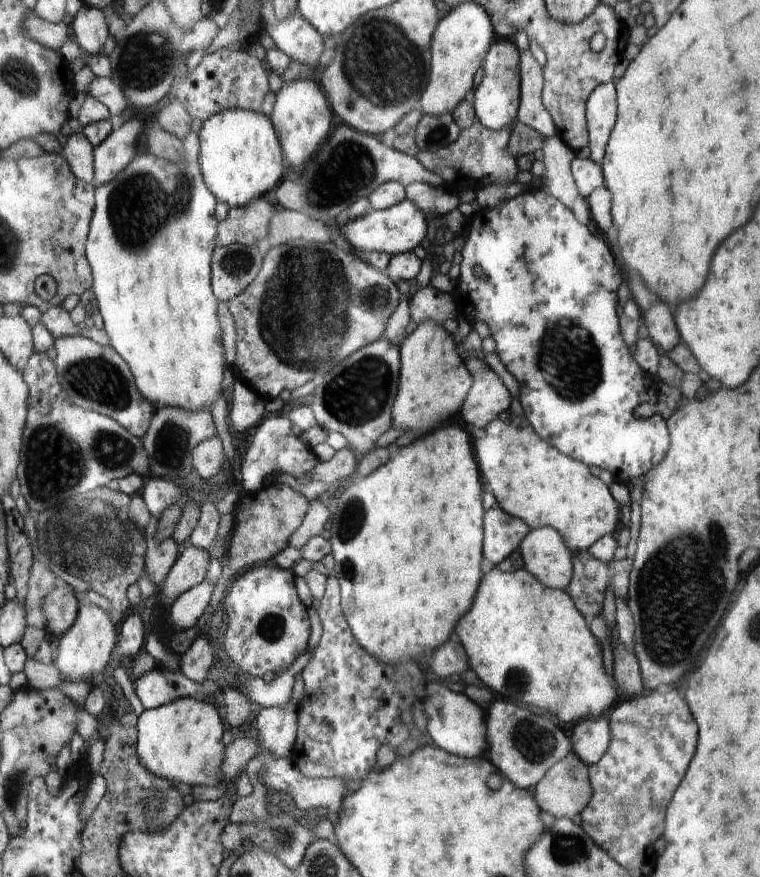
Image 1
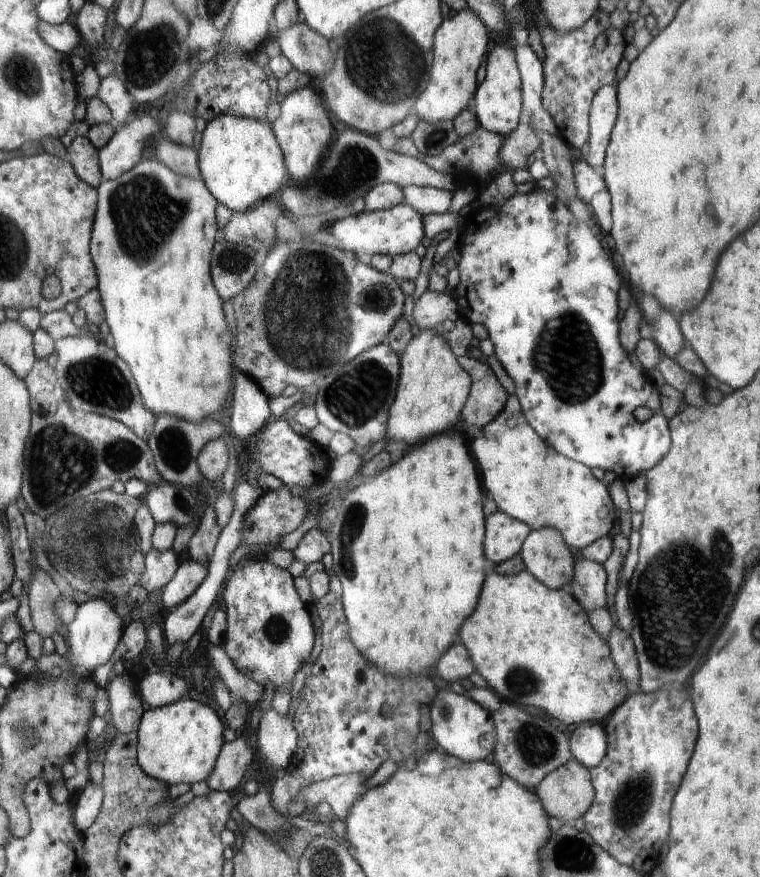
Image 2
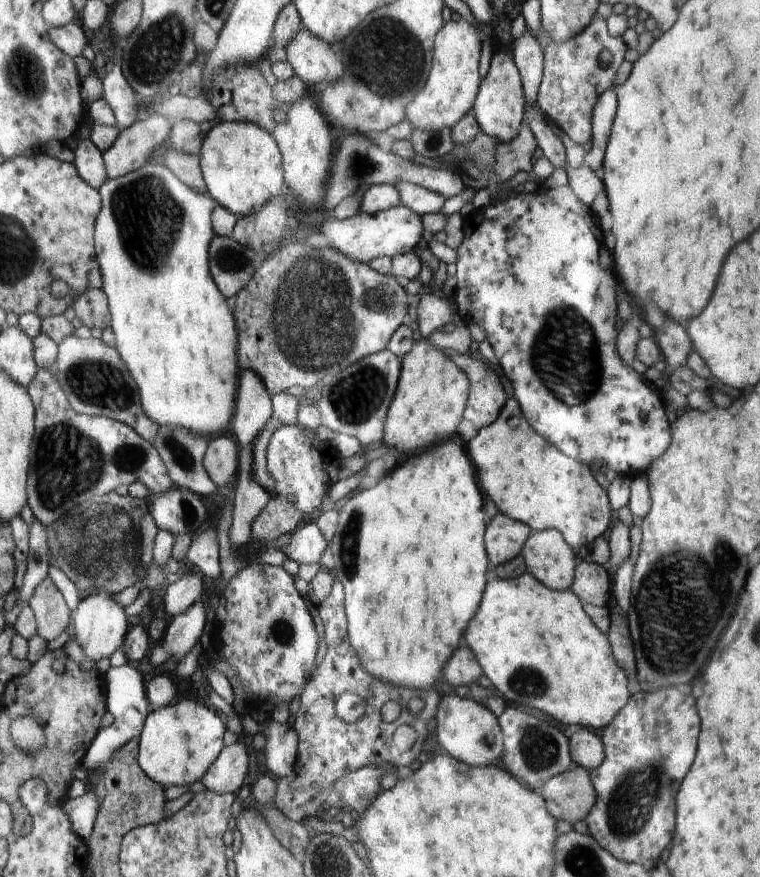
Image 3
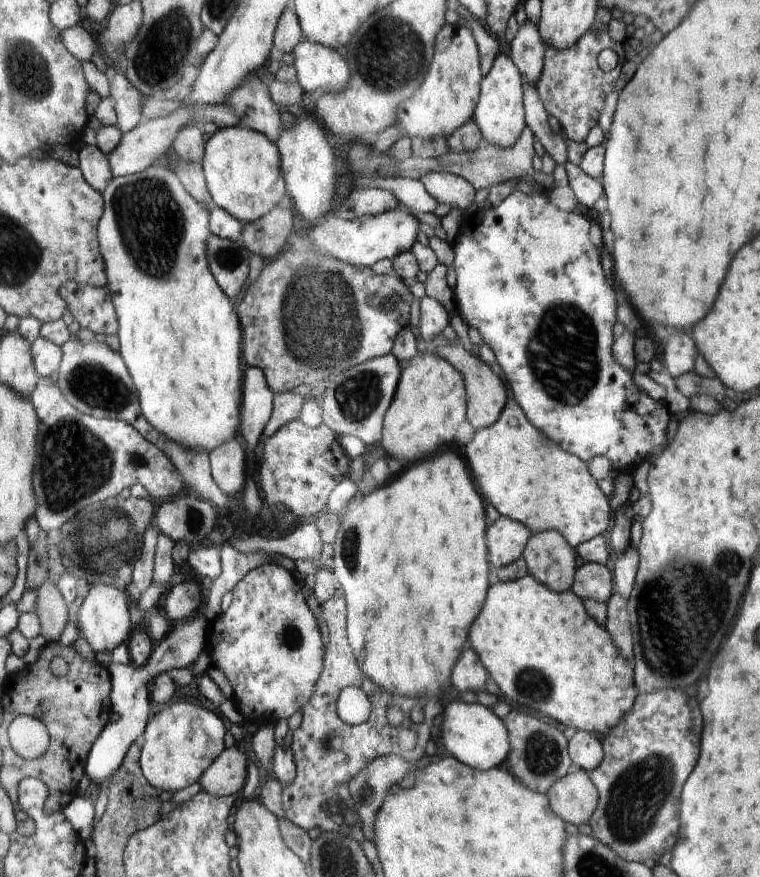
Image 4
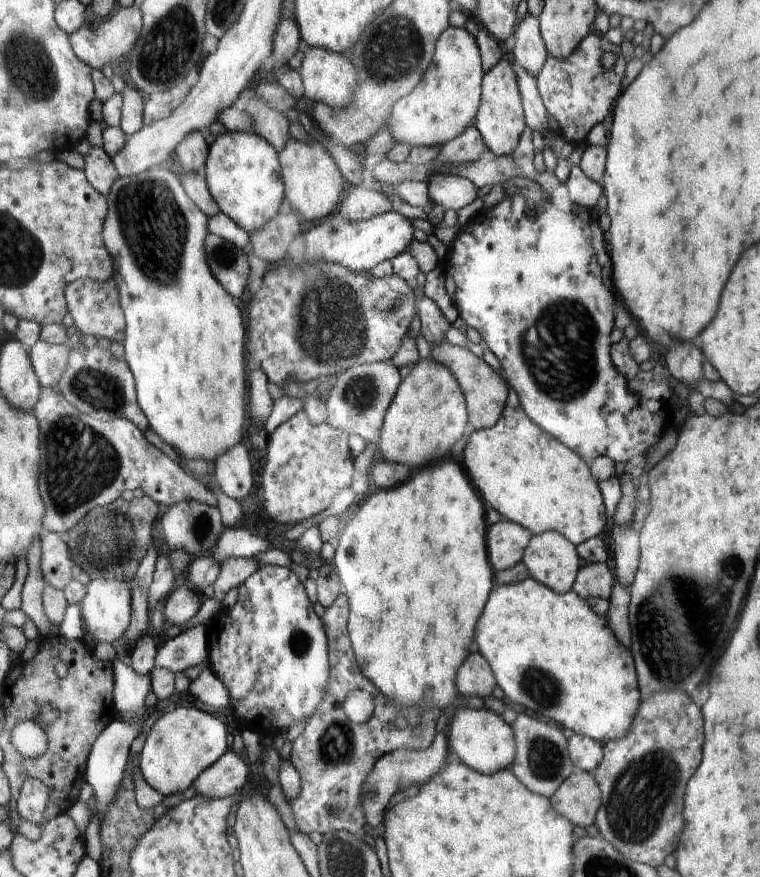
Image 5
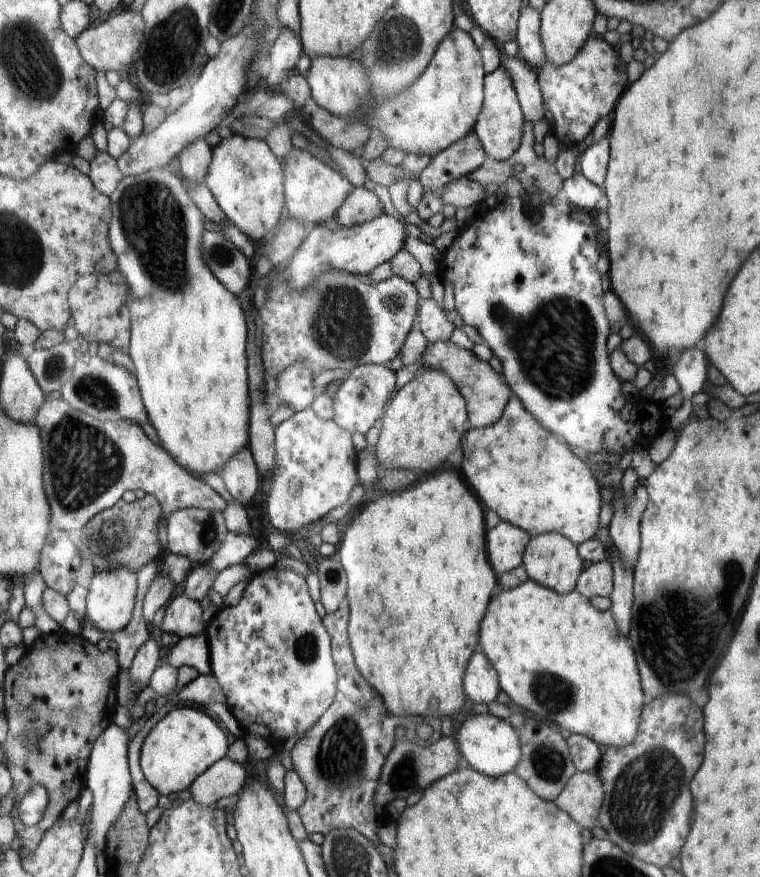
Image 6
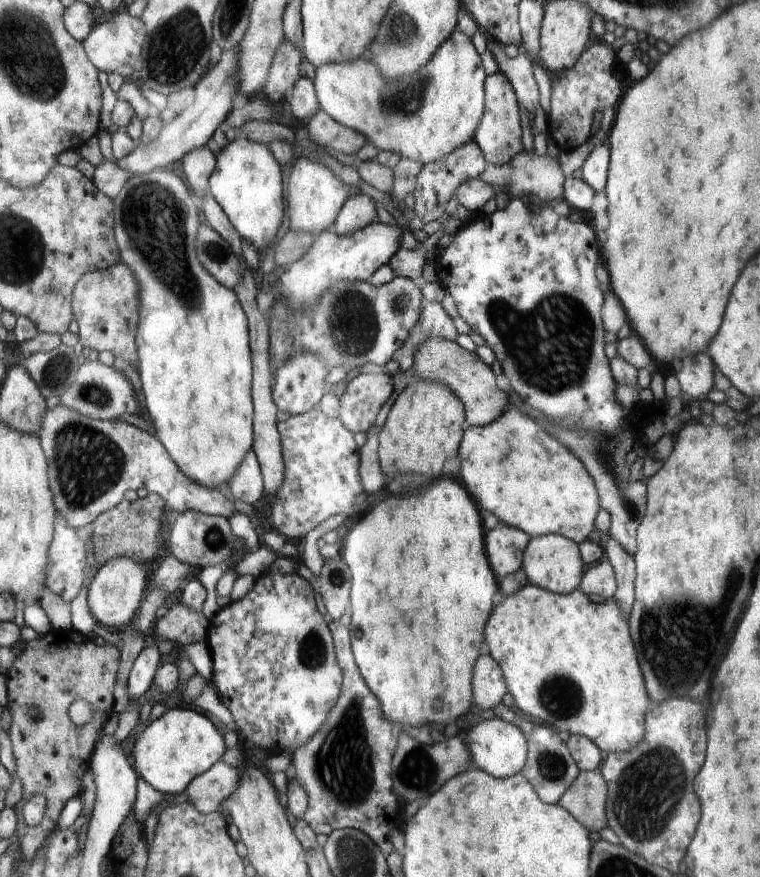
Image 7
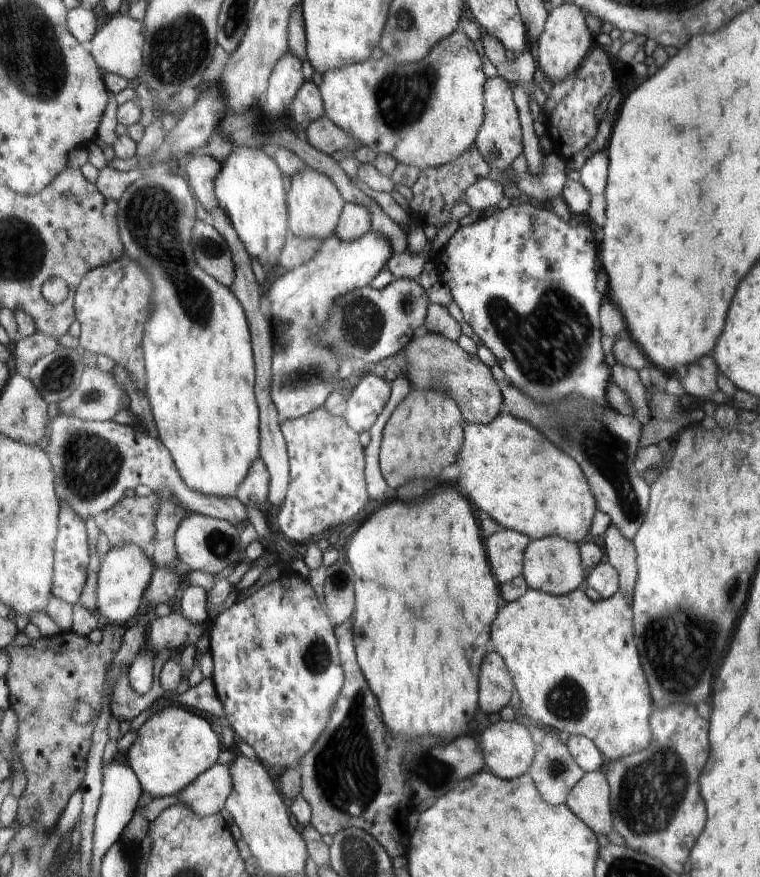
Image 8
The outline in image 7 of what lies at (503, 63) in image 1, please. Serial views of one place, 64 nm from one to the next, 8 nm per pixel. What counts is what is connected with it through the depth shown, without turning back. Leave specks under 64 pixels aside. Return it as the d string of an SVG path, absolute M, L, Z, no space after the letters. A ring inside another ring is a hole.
M498 72L488 77L486 84L486 112L483 114L482 124L475 130L473 138L478 143L488 163L492 162L492 164L502 166L510 162L514 156L518 156L518 152L522 150L523 126L520 126L520 121L522 120L521 108L518 108L518 96L515 94L515 89L507 76Z

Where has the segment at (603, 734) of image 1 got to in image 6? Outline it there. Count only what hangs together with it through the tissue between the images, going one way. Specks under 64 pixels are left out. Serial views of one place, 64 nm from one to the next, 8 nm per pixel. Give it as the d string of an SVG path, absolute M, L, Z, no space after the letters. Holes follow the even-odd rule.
M571 733L568 735L568 746L571 747L571 761L578 770L592 772L599 768L604 748L594 740L578 733Z

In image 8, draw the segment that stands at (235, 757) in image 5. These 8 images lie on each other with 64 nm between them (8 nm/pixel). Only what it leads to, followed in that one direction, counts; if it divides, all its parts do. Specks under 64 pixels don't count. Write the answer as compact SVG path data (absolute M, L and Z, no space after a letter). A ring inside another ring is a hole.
M215 764L194 784L178 795L180 802L191 806L199 815L217 815L227 808L234 779L228 765Z

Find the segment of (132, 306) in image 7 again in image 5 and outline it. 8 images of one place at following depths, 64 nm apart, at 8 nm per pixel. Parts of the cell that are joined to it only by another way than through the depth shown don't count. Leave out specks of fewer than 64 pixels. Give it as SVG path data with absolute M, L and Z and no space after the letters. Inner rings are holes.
M115 276L104 282L91 278L74 280L66 290L66 300L74 324L84 335L92 334L98 339L106 337L123 344L126 342L127 316L121 301L120 285Z

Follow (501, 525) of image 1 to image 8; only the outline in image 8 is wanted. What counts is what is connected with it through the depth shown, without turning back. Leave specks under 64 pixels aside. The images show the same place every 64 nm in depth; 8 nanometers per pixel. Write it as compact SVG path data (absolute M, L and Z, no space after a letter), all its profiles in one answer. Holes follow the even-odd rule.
M500 530L488 538L488 554L492 554L492 570L500 582L510 582L522 574L522 558L526 558L524 548L531 539L520 531Z

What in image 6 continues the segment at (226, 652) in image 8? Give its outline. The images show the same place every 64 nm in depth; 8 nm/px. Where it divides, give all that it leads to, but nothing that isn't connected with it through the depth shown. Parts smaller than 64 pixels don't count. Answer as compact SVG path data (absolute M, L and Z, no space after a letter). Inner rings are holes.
M269 568L251 576L235 607L222 607L207 626L214 674L222 684L227 704L236 712L244 733L258 734L266 742L304 736L331 708L337 693L338 673L332 662L331 638L318 616L304 578Z

